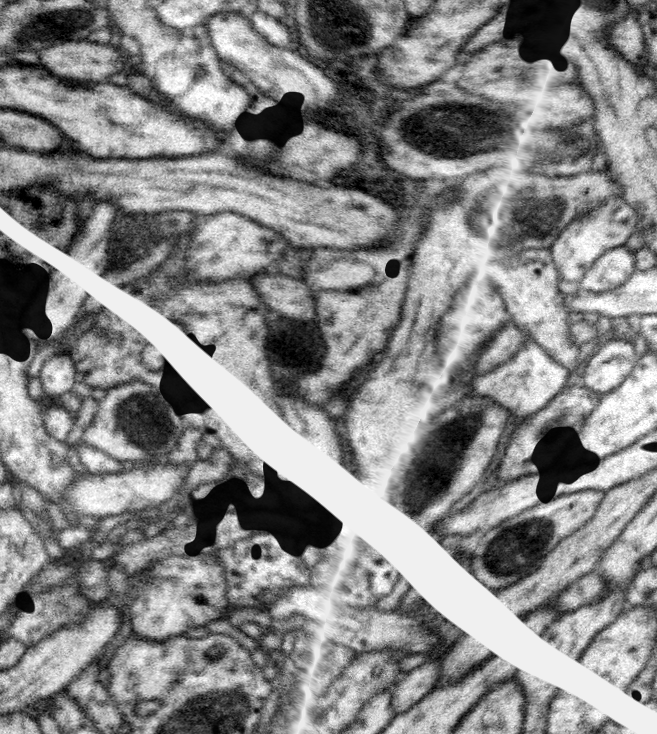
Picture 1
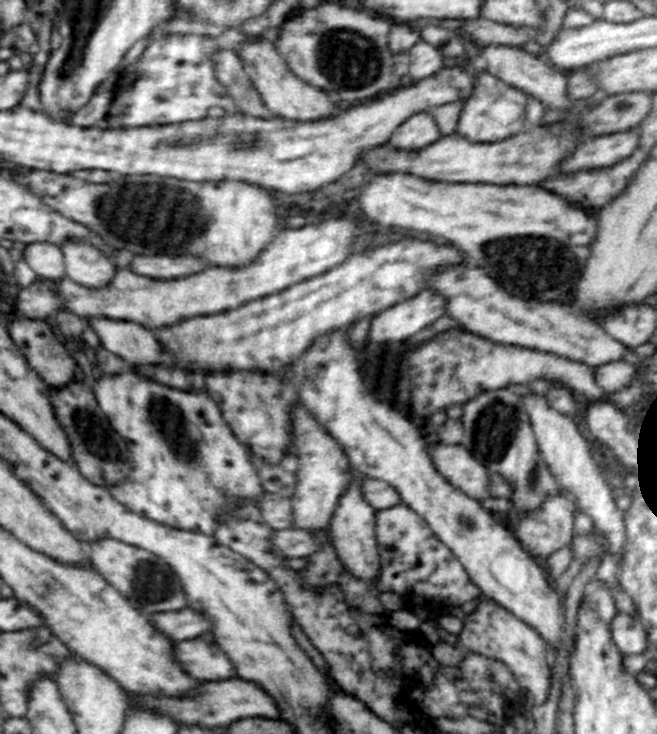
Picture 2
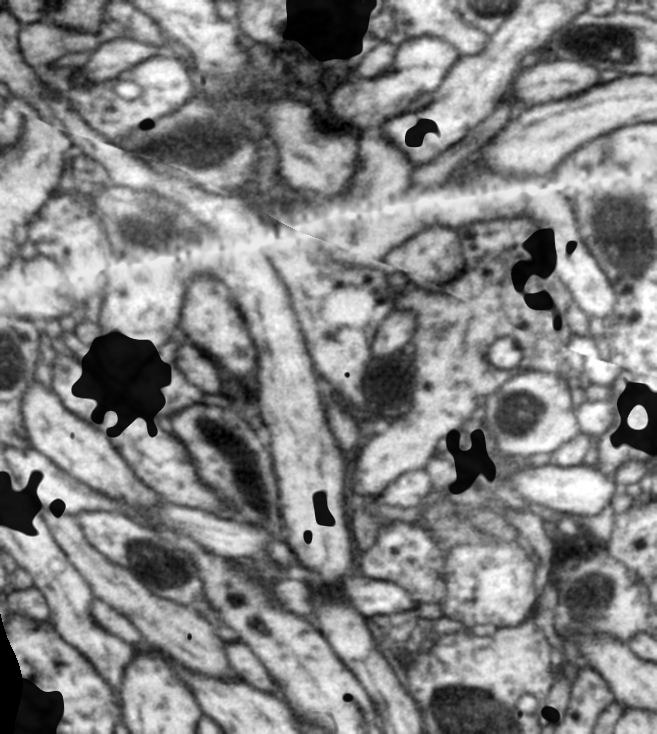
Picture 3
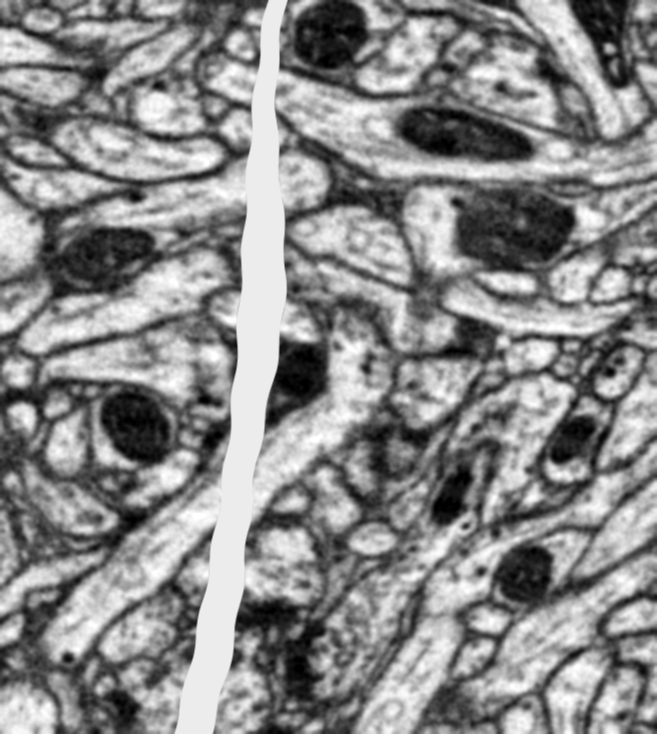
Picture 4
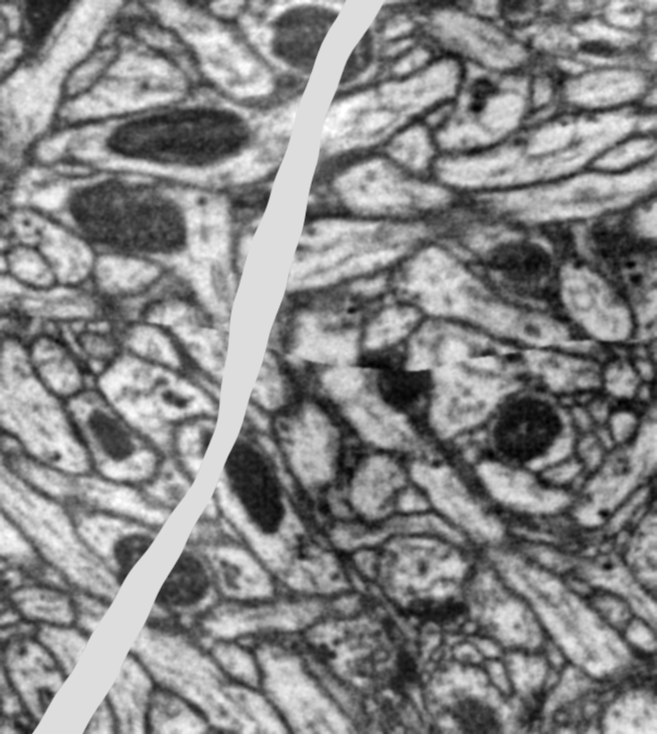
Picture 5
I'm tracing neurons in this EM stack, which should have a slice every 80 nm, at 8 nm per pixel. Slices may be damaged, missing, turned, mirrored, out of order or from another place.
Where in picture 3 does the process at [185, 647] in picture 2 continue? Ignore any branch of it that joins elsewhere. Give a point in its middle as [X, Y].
[244, 662]

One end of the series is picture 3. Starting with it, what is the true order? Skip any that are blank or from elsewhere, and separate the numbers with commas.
3, 1, 5, 4, 2

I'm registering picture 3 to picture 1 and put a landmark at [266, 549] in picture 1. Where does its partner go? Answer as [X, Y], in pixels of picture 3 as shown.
[407, 548]

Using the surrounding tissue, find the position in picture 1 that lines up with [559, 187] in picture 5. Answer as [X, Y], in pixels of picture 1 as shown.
[106, 166]

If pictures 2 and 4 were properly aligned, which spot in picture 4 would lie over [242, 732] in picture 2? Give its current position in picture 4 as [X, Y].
[448, 732]

